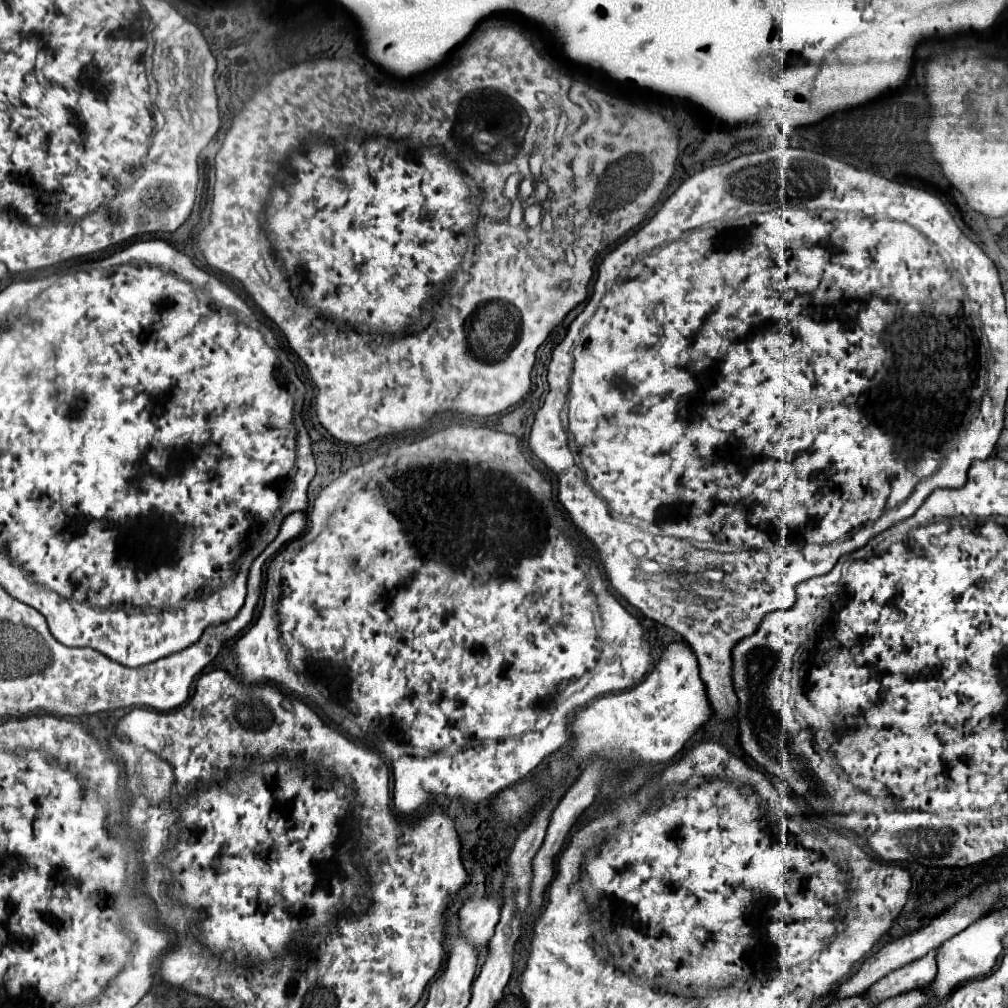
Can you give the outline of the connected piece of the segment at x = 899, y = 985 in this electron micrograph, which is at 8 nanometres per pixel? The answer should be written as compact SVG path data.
M930 951L924 957L920 957L912 963L908 963L908 965L892 971L890 975L886 975L878 983L874 983L868 989L866 997L874 1003L880 1003L884 999L890 999L890 997L896 997L896 995L906 993L910 989L924 987L924 985L932 983L934 975L938 973L936 955L938 955L938 951Z

